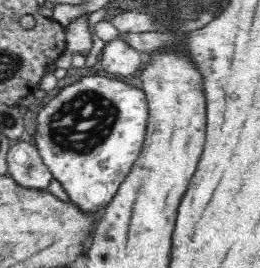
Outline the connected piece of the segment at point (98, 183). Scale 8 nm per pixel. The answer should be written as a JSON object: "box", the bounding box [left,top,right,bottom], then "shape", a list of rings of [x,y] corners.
{"box":[34,75,148,211],"shape":[[[101,75],[83,76],[41,107],[34,146],[54,179],[81,211],[103,211],[116,195],[141,154],[148,111],[141,88]]]}

